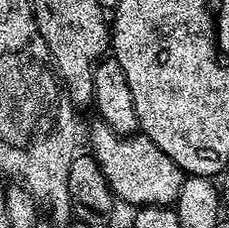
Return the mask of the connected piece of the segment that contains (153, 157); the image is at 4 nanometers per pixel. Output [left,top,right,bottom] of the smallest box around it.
[88,118,186,206]

